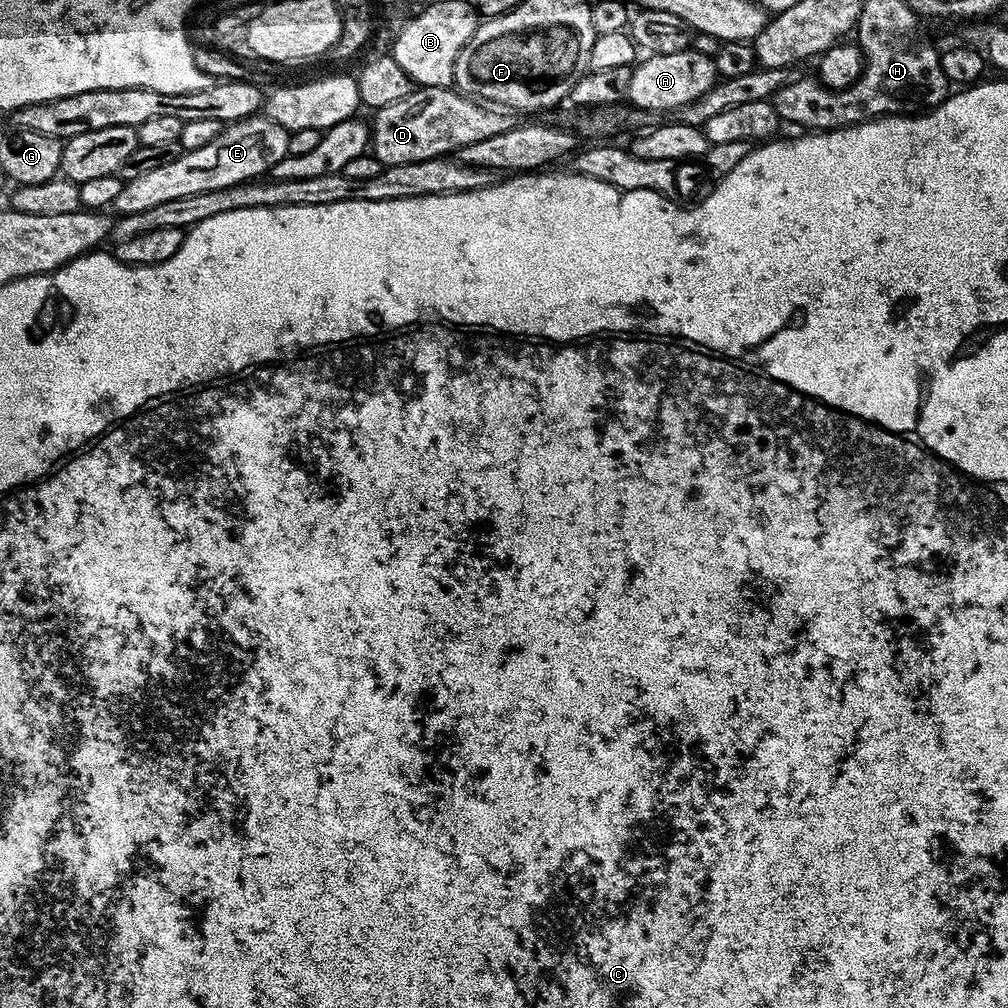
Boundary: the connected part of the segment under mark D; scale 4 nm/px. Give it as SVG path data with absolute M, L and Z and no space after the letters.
M417 87L402 102L394 102L385 108L375 109L376 121L370 124L370 152L378 158L381 166L401 164L402 162L422 162L432 156L447 156L459 153L462 146L470 142L482 142L482 138L491 138L493 134L502 134L502 130L516 127L518 120L511 111L497 110L487 103L456 91L455 87L422 88Z

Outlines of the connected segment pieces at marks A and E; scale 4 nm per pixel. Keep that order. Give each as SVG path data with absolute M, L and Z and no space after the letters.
M689 50L678 54L648 54L633 67L626 100L633 108L672 114L676 109L694 102L694 98L702 98L706 90L716 85L717 79L713 57L701 52Z
M263 114L250 116L247 120L235 120L221 130L214 142L206 142L206 146L198 150L182 153L167 166L158 166L147 174L138 174L138 178L124 181L122 190L118 190L118 198L114 198L110 206L111 211L120 216L138 214L138 210L150 210L161 202L170 202L170 198L222 190L263 177L288 155L289 135L285 128L278 126L278 122Z

